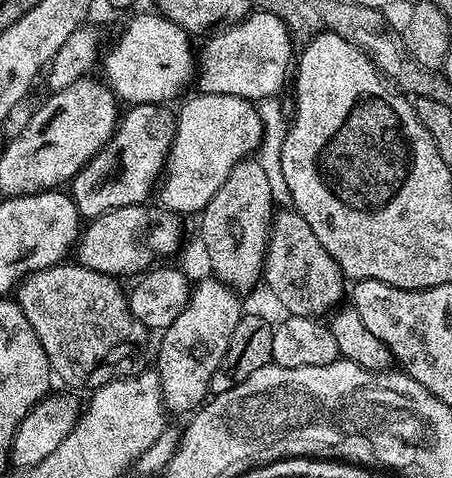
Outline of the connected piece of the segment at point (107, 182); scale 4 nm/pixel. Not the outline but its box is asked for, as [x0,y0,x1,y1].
[70,104,176,218]

